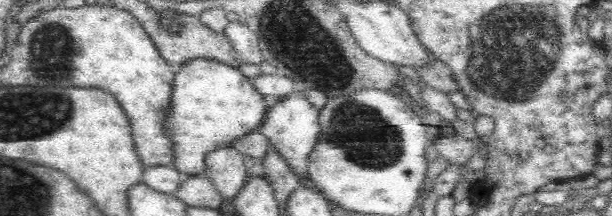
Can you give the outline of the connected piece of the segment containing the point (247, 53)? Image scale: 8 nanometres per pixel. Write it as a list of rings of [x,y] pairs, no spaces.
[[[239,21],[230,22],[224,35],[229,38],[243,63],[260,66],[263,61],[266,61],[258,37],[245,24],[241,24]]]

